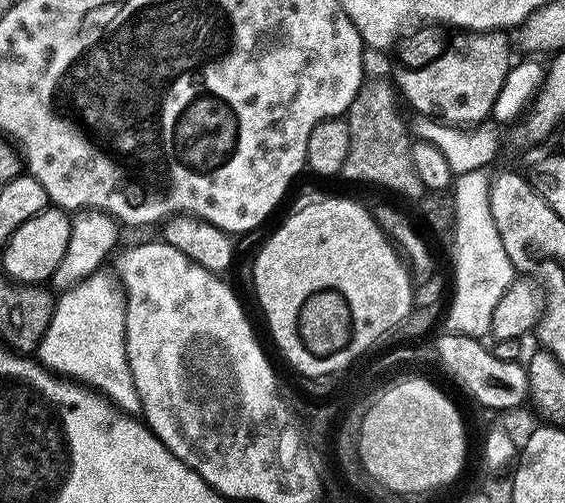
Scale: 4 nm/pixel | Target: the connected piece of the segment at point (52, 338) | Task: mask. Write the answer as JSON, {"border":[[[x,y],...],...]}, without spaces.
{"border":[[[98,275],[60,294],[51,327],[39,350],[40,364],[51,373],[97,390],[130,415],[141,413],[139,391],[127,355],[125,291],[118,278]]]}

